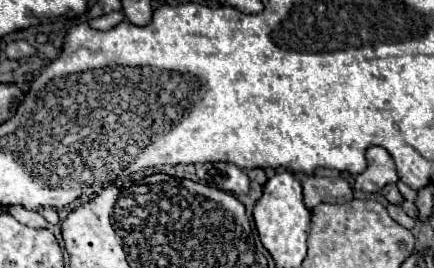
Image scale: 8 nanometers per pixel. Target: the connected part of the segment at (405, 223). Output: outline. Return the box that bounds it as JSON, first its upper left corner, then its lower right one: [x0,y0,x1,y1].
[388,205,414,229]

